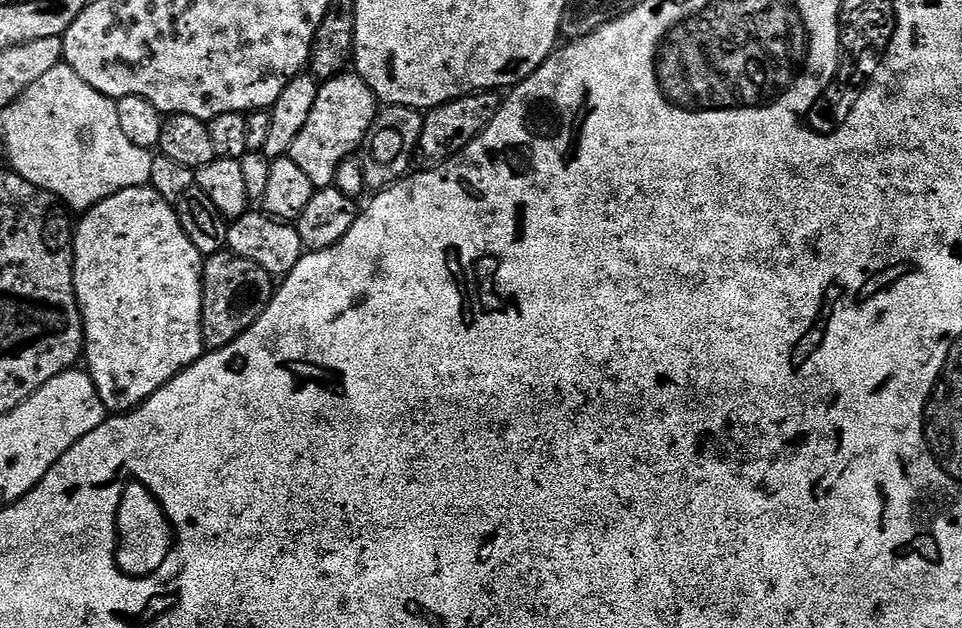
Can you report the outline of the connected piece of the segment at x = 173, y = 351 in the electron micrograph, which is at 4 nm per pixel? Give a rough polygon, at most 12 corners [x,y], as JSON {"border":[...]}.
{"border":[[175,207],[79,217],[83,363],[123,414],[204,355],[204,266]]}

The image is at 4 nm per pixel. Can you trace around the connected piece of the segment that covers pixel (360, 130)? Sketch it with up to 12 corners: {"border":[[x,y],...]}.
{"border":[[355,71],[320,84],[290,153],[316,189],[359,153],[377,111]]}

